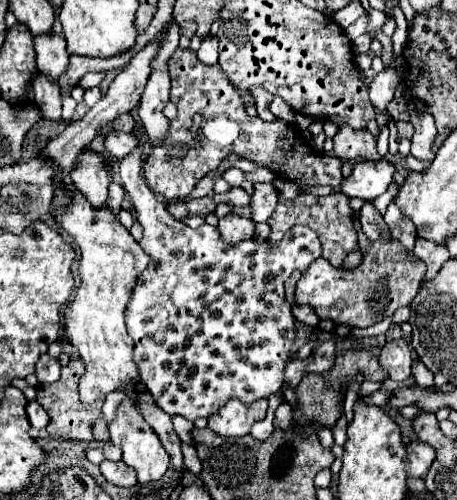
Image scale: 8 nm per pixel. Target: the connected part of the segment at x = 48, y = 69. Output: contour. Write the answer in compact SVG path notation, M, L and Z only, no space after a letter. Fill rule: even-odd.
M50 32L42 38L34 40L34 50L36 50L36 64L42 74L46 74L50 80L58 80L60 74L66 72L68 68L68 50L66 50L66 40Z

